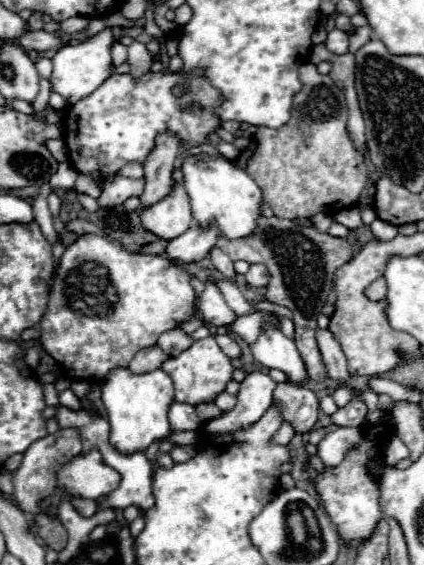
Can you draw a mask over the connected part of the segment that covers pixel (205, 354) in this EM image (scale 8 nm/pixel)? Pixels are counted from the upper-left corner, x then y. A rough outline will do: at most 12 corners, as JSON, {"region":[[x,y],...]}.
{"region":[[212,336],[168,358],[174,400],[214,402],[234,366]]}

